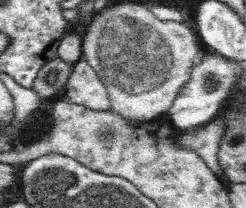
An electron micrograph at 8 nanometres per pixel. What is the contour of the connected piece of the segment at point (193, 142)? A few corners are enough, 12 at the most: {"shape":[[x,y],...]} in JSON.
{"shape":[[223,120],[182,134],[178,145],[194,152],[227,181],[217,157]]}

